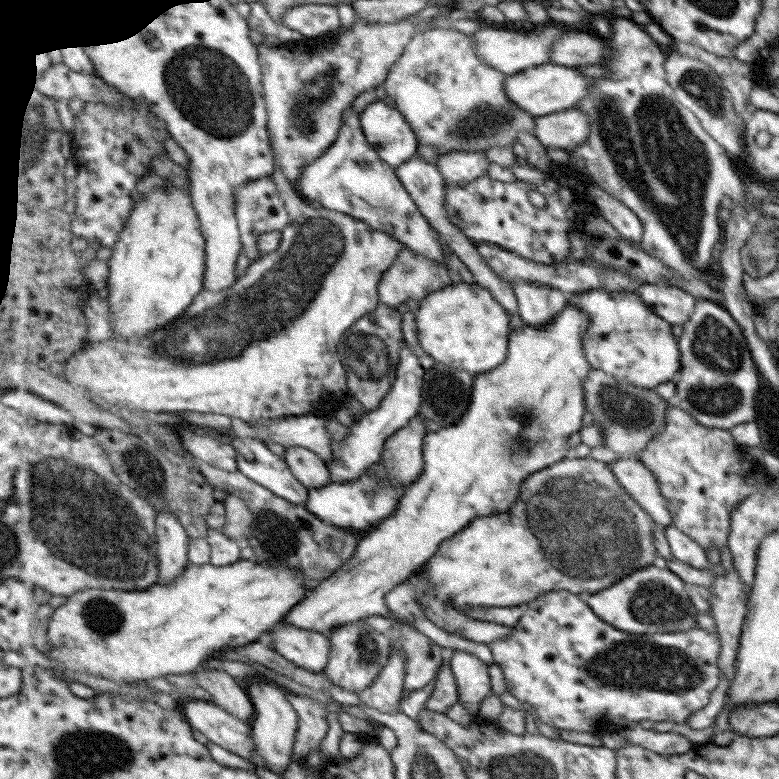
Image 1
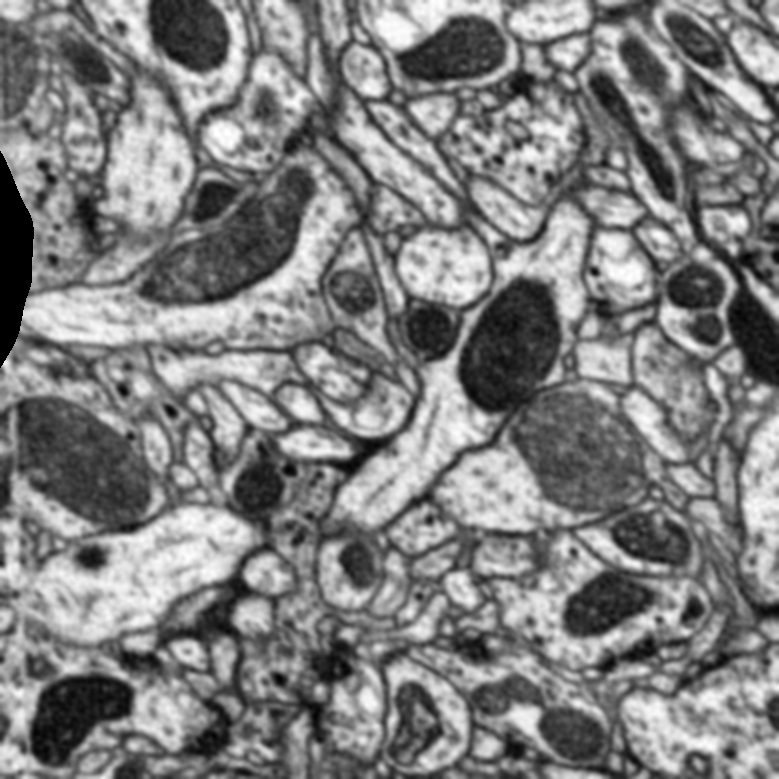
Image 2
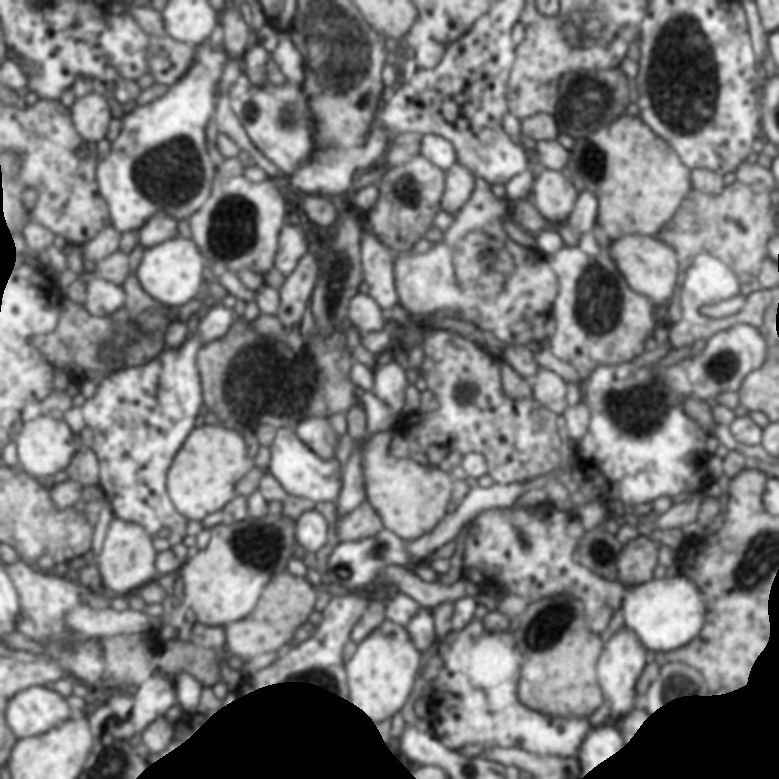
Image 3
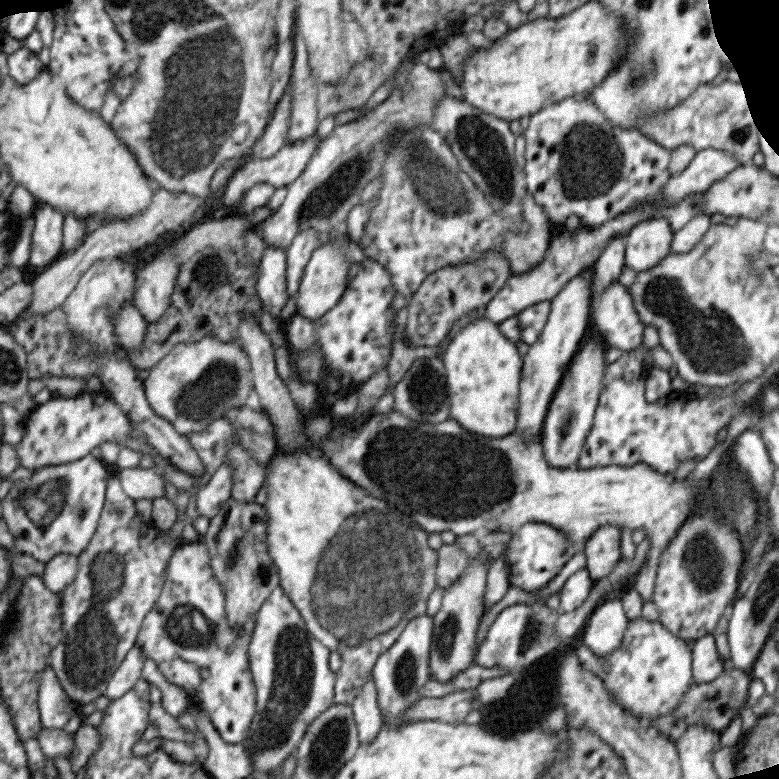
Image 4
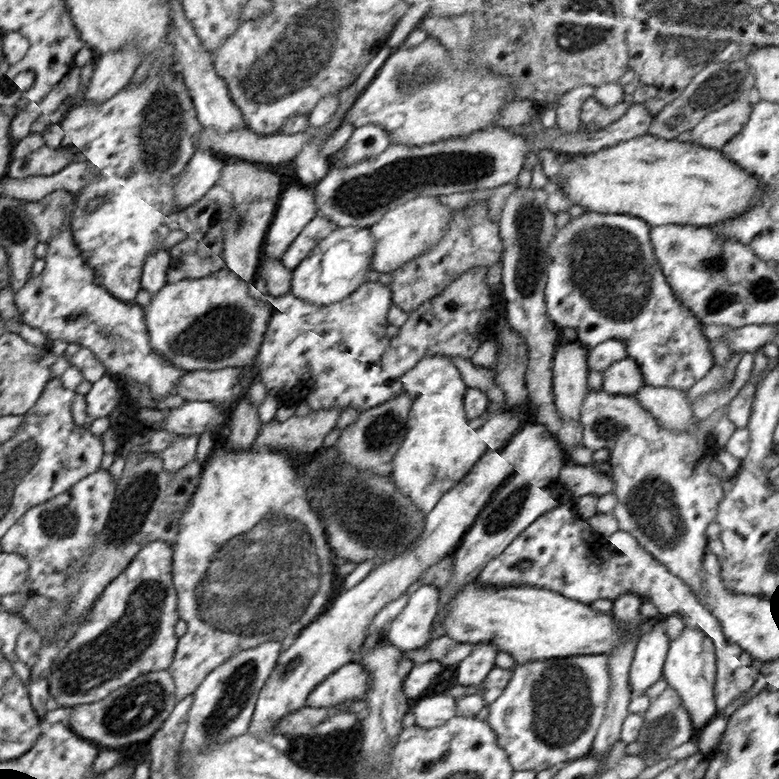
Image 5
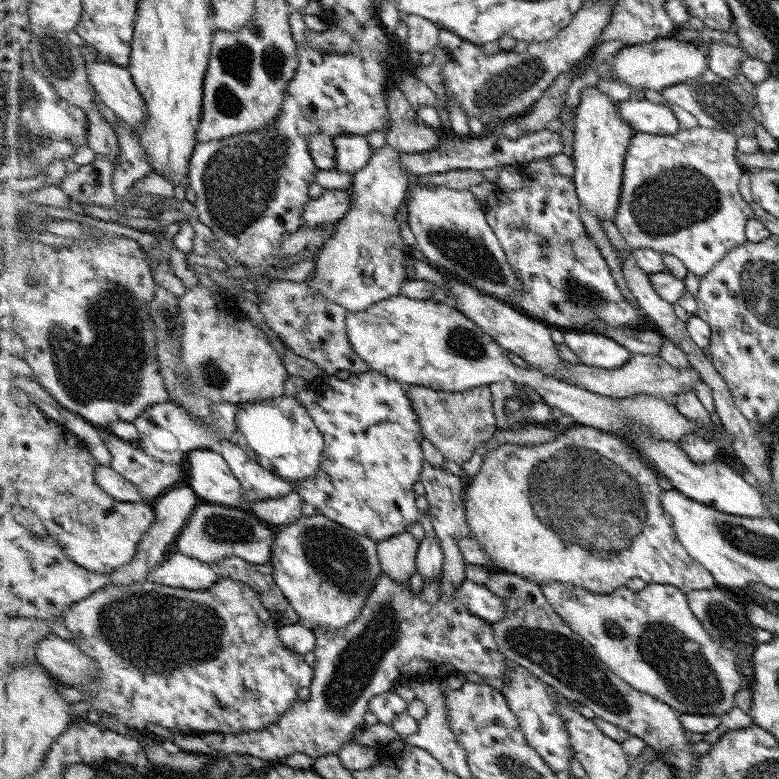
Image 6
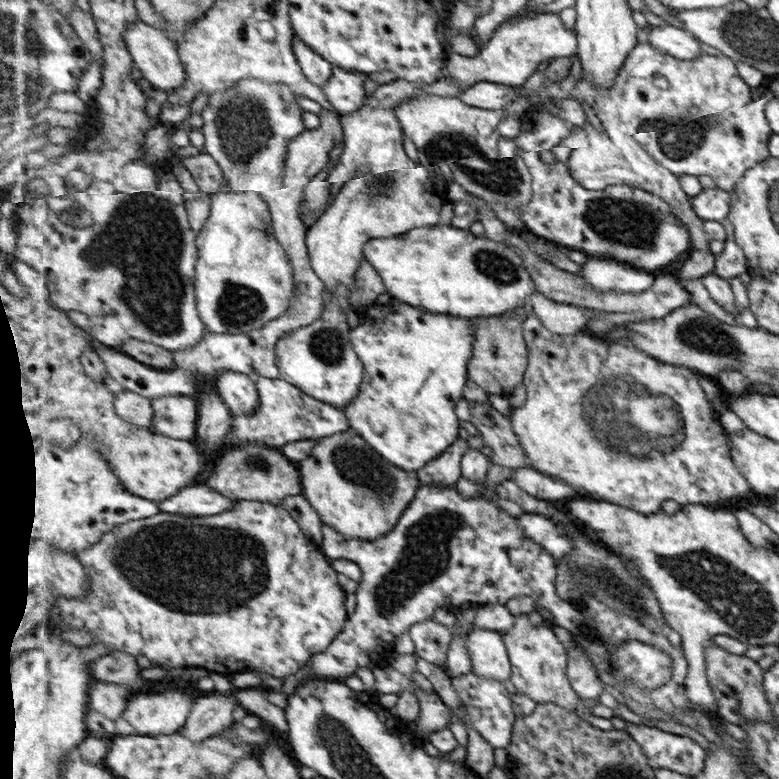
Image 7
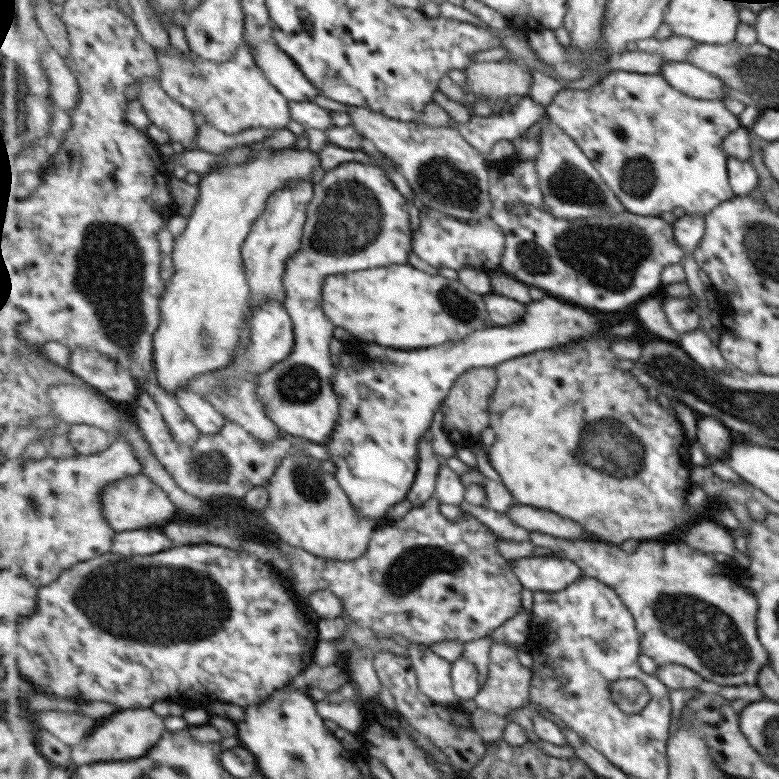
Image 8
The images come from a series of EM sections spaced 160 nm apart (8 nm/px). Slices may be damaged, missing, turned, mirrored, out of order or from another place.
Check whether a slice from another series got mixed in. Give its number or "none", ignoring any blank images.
3

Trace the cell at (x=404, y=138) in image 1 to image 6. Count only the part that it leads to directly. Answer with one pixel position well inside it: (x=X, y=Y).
(x=354, y=152)

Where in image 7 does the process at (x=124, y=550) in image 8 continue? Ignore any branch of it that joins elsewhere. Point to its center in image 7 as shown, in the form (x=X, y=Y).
(x=198, y=500)

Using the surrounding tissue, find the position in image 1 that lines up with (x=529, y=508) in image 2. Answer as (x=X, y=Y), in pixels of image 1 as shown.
(x=538, y=577)

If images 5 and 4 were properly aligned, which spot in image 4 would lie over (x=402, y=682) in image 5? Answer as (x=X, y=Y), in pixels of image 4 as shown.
(x=552, y=608)

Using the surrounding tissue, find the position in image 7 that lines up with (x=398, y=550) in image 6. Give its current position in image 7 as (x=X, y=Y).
(x=438, y=477)

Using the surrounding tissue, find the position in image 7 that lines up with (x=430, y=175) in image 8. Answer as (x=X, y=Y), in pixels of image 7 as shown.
(x=439, y=143)

